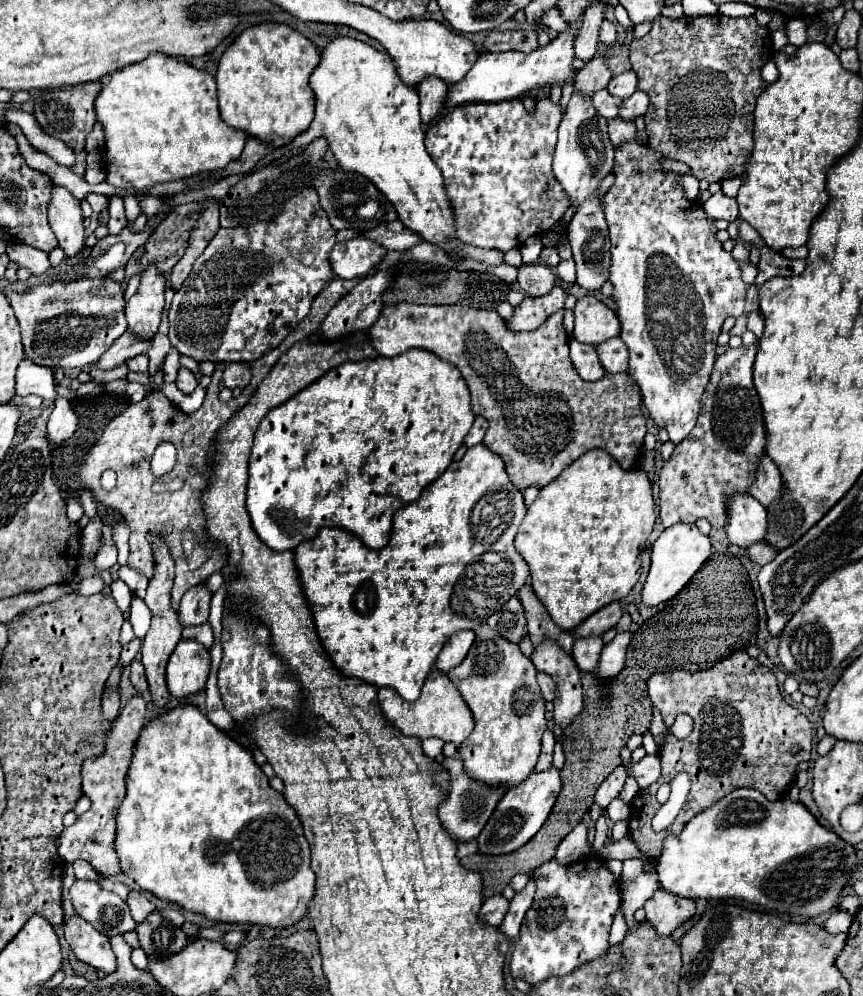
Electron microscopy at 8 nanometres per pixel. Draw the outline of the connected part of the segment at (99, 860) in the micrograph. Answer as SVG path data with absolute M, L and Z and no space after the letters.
M134 696L126 708L120 712L120 716L114 720L114 728L108 734L106 740L106 752L104 756L98 758L88 758L82 764L82 788L84 794L90 798L92 808L82 814L76 824L70 828L64 828L62 834L56 840L56 848L62 860L74 862L78 858L84 858L90 862L102 876L114 876L120 872L120 860L114 850L114 834L116 834L116 814L118 806L126 794L126 770L132 760L132 750L134 744L148 722L148 712L146 712L146 702L142 696Z

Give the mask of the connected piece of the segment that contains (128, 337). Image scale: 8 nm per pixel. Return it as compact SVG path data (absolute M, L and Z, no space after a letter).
M124 332L118 338L118 342L114 342L114 346L110 346L110 350L98 360L96 368L114 368L118 364L124 364L128 358L136 354L144 354L150 348L150 344L152 340L140 340L132 332Z

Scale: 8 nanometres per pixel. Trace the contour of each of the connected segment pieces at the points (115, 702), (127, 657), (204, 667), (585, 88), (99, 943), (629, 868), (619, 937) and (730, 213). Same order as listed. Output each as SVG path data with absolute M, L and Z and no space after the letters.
M110 686L104 690L104 718L108 718L108 720L114 720L116 716L118 716L118 712L120 712L120 692L118 692L118 688L116 690L110 690Z
M132 638L124 648L122 648L122 654L120 654L120 660L118 660L118 664L120 664L120 668L124 670L126 666L130 666L130 662L134 660L134 656L138 654L138 650L140 650L140 638Z
M180 640L166 666L166 684L172 696L184 698L200 692L206 686L210 674L210 652L194 642Z
M598 54L586 68L582 68L578 74L576 74L576 80L574 80L574 88L578 92L582 92L584 96L592 96L596 94L598 90L606 88L608 82L612 78L612 72L608 70L608 64L606 64L606 56L604 54Z
M74 916L64 924L66 942L76 954L76 958L96 970L102 970L106 974L116 972L116 956L110 948L108 936L100 934L90 926L86 920Z
M638 858L626 860L626 862L624 862L624 870L622 870L620 880L622 880L622 882L624 882L624 880L632 880L632 878L636 878L638 874L642 874L642 862L640 862Z
M618 910L616 918L614 918L614 924L612 924L612 932L610 932L610 946L618 946L618 944L622 944L624 934L626 934L626 924L624 924L622 910Z
M716 192L712 194L702 208L706 210L706 214L710 214L710 218L722 218L728 222L734 222L738 218L738 204L734 198L728 198L724 192Z

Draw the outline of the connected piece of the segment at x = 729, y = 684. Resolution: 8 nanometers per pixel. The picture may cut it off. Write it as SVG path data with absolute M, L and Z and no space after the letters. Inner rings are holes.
M746 648L736 650L706 670L658 672L648 680L648 696L652 704L660 708L666 728L670 728L674 718L682 712L694 720L694 730L688 738L678 740L674 734L666 734L658 750L662 764L658 782L640 790L630 802L630 836L638 850L652 860L656 860L662 852L662 840L666 838L666 830L652 830L652 818L658 810L656 792L662 784L672 782L676 774L690 774L692 786L684 804L688 810L680 810L668 832L682 830L690 818L710 808L734 788L744 786L760 790L768 800L784 798L790 786L796 782L796 766L810 760L812 728L808 718L782 698L774 672L750 658ZM792 744L802 746L800 754L790 754Z

